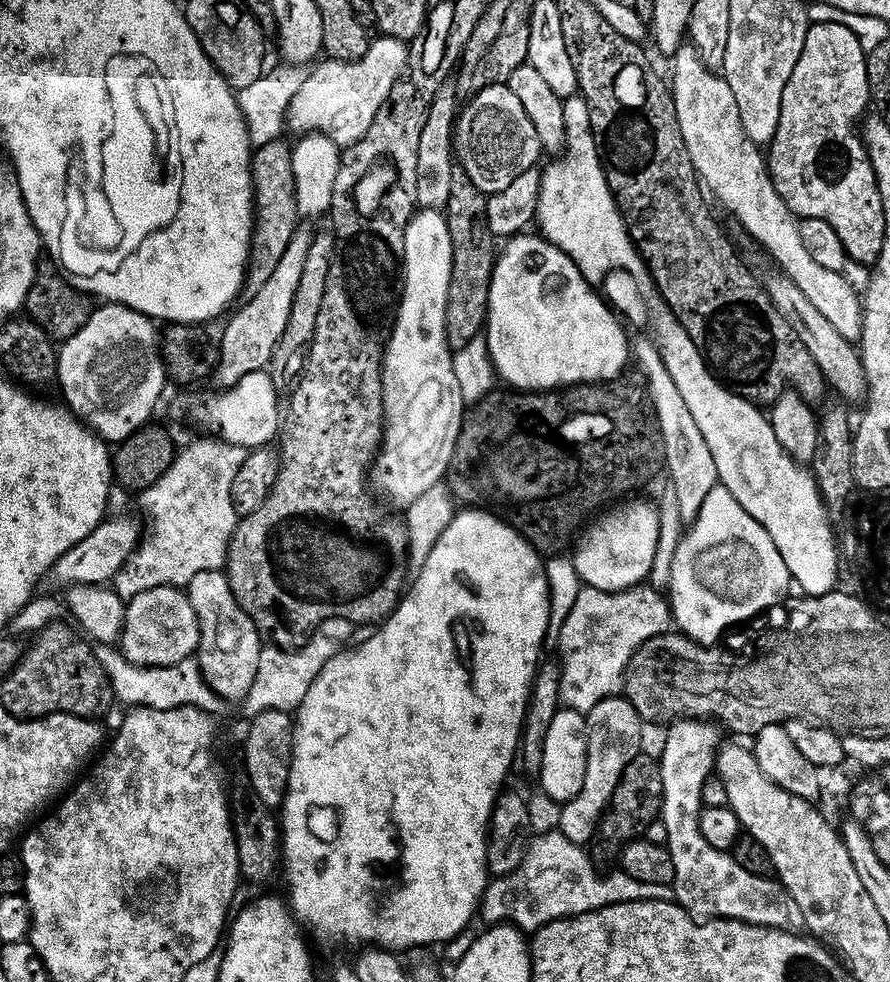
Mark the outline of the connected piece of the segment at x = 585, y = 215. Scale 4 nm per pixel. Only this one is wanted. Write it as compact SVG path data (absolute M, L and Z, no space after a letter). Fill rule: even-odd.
M579 94L564 100L564 119L564 160L556 160L548 169L540 172L540 193L534 217L535 223L540 223L539 235L562 249L593 286L599 285L599 280L615 268L629 272L632 275L631 284L618 280L608 285L604 294L611 305L617 309L623 308L634 323L640 324L648 314L643 294L650 277L640 253L632 243L625 217L621 216L616 206L616 197L604 177L586 102Z

